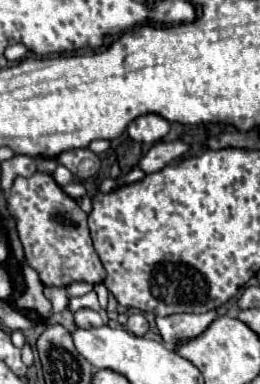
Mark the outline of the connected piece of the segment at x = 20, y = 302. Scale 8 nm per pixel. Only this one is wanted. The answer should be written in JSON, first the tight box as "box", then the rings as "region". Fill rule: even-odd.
{"box":[16,264,52,320],"region":[[[24,264],[24,278],[26,278],[26,292],[16,300],[18,308],[30,308],[36,310],[44,320],[48,320],[52,316],[52,304],[50,300],[44,296],[44,284],[38,278],[38,272],[34,268],[30,268],[28,264]]]}

